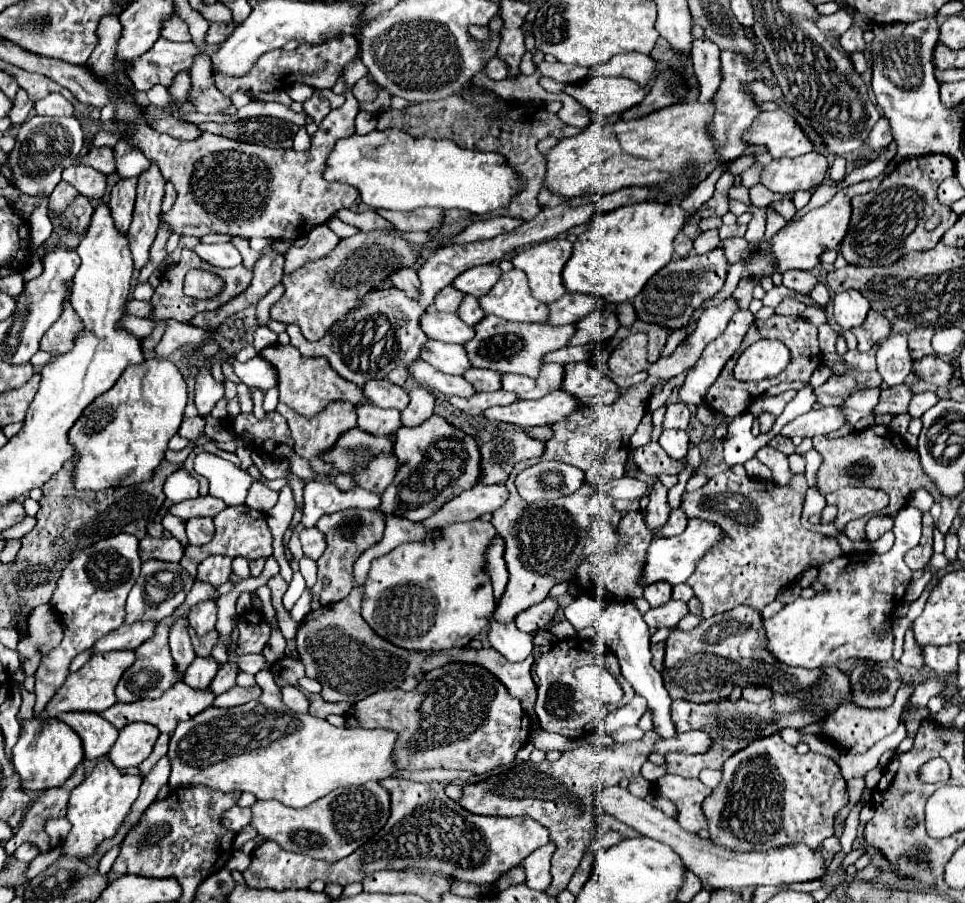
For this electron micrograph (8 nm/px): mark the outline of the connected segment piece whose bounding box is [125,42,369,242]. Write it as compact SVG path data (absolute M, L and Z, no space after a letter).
M359 42L357 56L343 68L345 104L341 108L331 110L325 116L325 120L319 124L319 130L311 136L311 148L307 152L281 150L281 148L269 150L269 146L263 146L263 144L237 142L227 136L217 136L211 132L203 132L201 138L185 142L185 140L171 138L169 134L161 134L147 124L137 122L137 126L133 126L133 130L129 130L125 136L135 134L135 146L139 146L149 160L155 160L159 164L163 178L167 182L171 182L177 190L177 202L173 204L173 208L167 214L163 214L163 220L171 226L173 232L189 234L189 236L197 236L197 238L207 236L207 234L229 234L229 236L239 236L239 238L247 238L247 240L253 236L265 236L265 238L273 238L273 240L293 242L301 236L307 236L307 222L309 222L309 230L313 230L315 226L325 224L337 210L351 208L353 202L357 200L359 192L353 186L343 184L343 182L327 182L323 178L323 172L327 166L329 152L333 150L335 142L355 134L353 120L357 116L359 104L357 104L355 96L351 94L351 88L367 74L369 74L369 70L361 62L361 42Z

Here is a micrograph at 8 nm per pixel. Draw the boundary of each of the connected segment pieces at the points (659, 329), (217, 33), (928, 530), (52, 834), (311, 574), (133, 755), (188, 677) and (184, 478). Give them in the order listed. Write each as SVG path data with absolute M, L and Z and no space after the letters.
M635 320L635 324L631 326L631 332L645 332L649 334L649 362L657 362L663 348L665 348L665 342L671 334L669 328L663 328L663 326L655 326L651 322L643 322L643 320Z
M231 22L231 24L211 24L209 30L207 30L207 44L221 44L225 42L225 38L233 32L237 24Z
M923 514L923 538L913 550L909 550L905 562L911 570L921 570L929 564L931 556L933 556L933 518L931 514Z
M61 818L59 820L49 820L45 824L45 832L51 838L51 848L57 848L67 838L69 830L71 830L71 822L69 820L61 820Z
M303 556L299 560L299 570L301 570L301 574L303 574L305 582L307 582L307 588L311 588L317 582L317 578L315 578L315 560Z
M137 722L121 728L119 738L109 752L111 762L117 768L139 766L151 754L157 736L159 730L155 726L149 726L147 722Z
M195 658L189 666L189 670L185 672L183 680L193 688L205 688L215 678L217 668L219 668L219 664L215 662L215 658Z
M179 468L177 472L173 472L173 474L167 478L165 486L163 486L165 496L167 496L173 504L183 502L183 500L189 500L189 498L197 498L197 496L199 496L197 490L199 490L197 478L193 478L185 468Z

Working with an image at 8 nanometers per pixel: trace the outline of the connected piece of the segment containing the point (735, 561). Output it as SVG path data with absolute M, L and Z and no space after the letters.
M733 466L713 476L699 490L683 494L681 508L689 518L717 522L725 530L723 542L705 554L687 582L703 604L703 618L729 612L739 604L763 610L801 572L845 556L833 536L811 532L801 524L805 490L805 474L797 474L787 486L779 486L747 476L745 466Z

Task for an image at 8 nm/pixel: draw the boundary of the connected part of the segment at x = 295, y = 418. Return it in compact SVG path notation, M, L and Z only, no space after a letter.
M281 402L277 404L277 412L283 418L287 418L287 424L289 424L289 430L291 430L291 438L295 442L295 452L301 458L309 460L311 470L315 474L321 474L321 476L325 476L325 474L329 474L333 470L333 464L325 462L321 456L325 452L329 452L337 444L337 440L339 440L339 436L343 432L347 432L347 430L351 430L351 428L357 426L357 410L355 410L355 406L353 404L345 404L345 402L333 402L321 414L317 414L317 416L313 416L312 418L299 416L295 410L291 410L289 406L285 406Z

